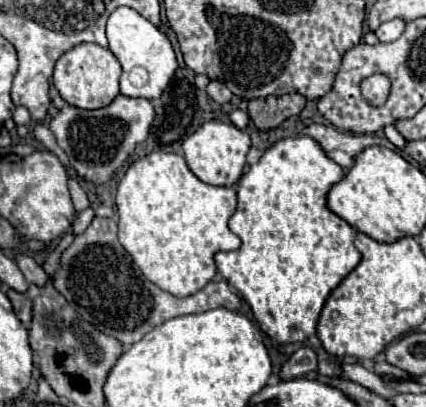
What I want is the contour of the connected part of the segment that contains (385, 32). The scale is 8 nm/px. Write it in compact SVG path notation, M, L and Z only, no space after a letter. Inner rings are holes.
M393 18L393 20L385 22L385 24L381 24L381 26L375 30L375 34L377 34L377 38L379 38L381 42L393 42L393 40L397 40L397 38L403 34L403 30L405 30L405 20Z

